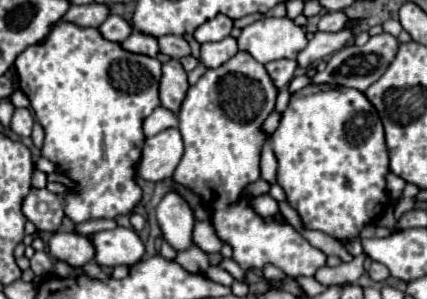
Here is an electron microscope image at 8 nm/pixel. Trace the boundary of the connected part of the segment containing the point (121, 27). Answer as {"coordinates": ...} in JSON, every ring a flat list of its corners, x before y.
{"coordinates":[[108,16,108,20,100,26,102,36,110,38,112,42,124,42,130,34,132,34,132,24,128,20,124,20,122,16]]}

